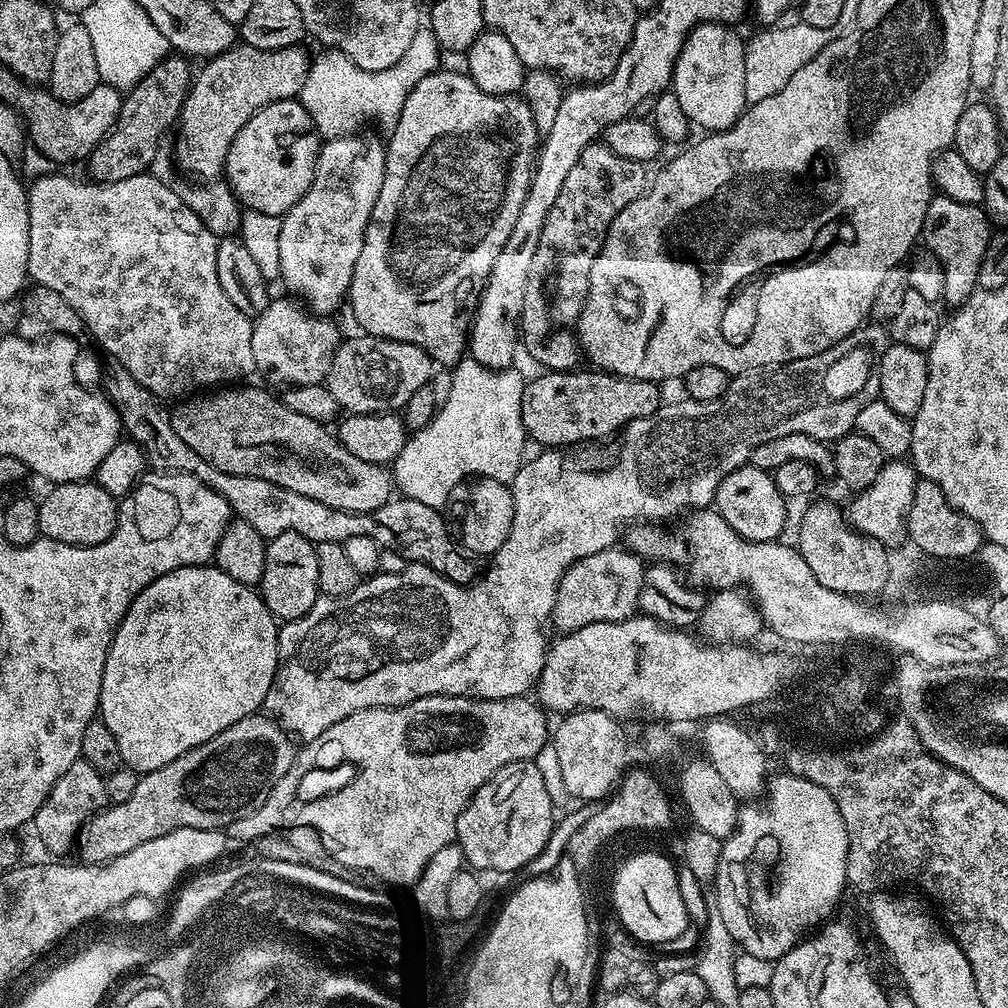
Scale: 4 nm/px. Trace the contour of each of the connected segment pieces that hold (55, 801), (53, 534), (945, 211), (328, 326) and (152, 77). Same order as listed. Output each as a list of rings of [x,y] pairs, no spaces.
[[[81,758],[74,762],[74,766],[70,766],[70,770],[66,770],[66,774],[62,774],[62,778],[58,778],[58,782],[54,782],[54,790],[50,790],[46,802],[42,802],[35,819],[39,835],[51,854],[64,852],[71,844],[73,847],[87,820],[109,803],[104,781],[105,777],[94,770],[90,762]]]
[[[95,482],[57,484],[40,505],[40,530],[51,540],[67,544],[101,544],[116,529],[117,497],[106,494]]]
[[[933,195],[926,210],[922,244],[927,251],[933,252],[940,259],[940,264],[944,268],[945,305],[965,304],[973,292],[977,291],[976,279],[989,237],[990,221],[983,207],[954,202],[954,198],[949,196]]]
[[[269,299],[266,310],[252,321],[250,347],[254,349],[256,372],[279,386],[323,384],[342,339],[340,328],[327,315],[313,314],[295,299],[287,299]]]
[[[180,54],[165,56],[162,63],[154,66],[154,70],[150,70],[150,74],[146,74],[146,78],[138,81],[127,95],[121,99],[115,126],[101,138],[96,148],[89,153],[86,159],[88,172],[92,175],[89,177],[95,183],[109,184],[110,182],[122,182],[122,178],[143,176],[149,171],[155,152],[162,147],[160,139],[167,134],[168,127],[172,124],[172,128],[180,119],[180,110],[184,100],[187,98],[189,85],[194,77],[194,68],[191,68],[187,63],[191,64]]]

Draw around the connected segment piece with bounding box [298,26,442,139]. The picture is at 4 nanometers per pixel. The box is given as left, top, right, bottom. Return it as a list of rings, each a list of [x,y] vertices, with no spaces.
[[[426,26],[415,32],[406,53],[386,70],[364,70],[350,62],[340,51],[325,49],[321,53],[313,57],[298,99],[323,139],[351,135],[359,129],[357,126],[363,120],[375,120],[384,129],[390,130],[401,116],[410,90],[422,78],[439,69],[438,62],[442,57],[440,45]]]

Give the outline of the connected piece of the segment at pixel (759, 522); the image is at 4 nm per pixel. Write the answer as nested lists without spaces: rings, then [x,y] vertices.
[[[751,462],[743,468],[728,472],[716,487],[715,511],[739,536],[750,542],[773,543],[781,539],[784,523],[788,520],[789,505],[776,488],[775,479],[767,471],[753,466]]]

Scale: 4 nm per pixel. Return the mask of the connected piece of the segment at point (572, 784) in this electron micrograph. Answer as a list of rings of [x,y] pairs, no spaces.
[[[597,708],[572,710],[561,720],[564,721],[557,728],[555,725],[554,728],[554,747],[558,754],[558,762],[562,765],[562,776],[566,781],[566,788],[577,801],[603,801],[620,783],[630,764],[628,763],[628,740],[620,729],[621,721],[615,716],[600,712]]]

